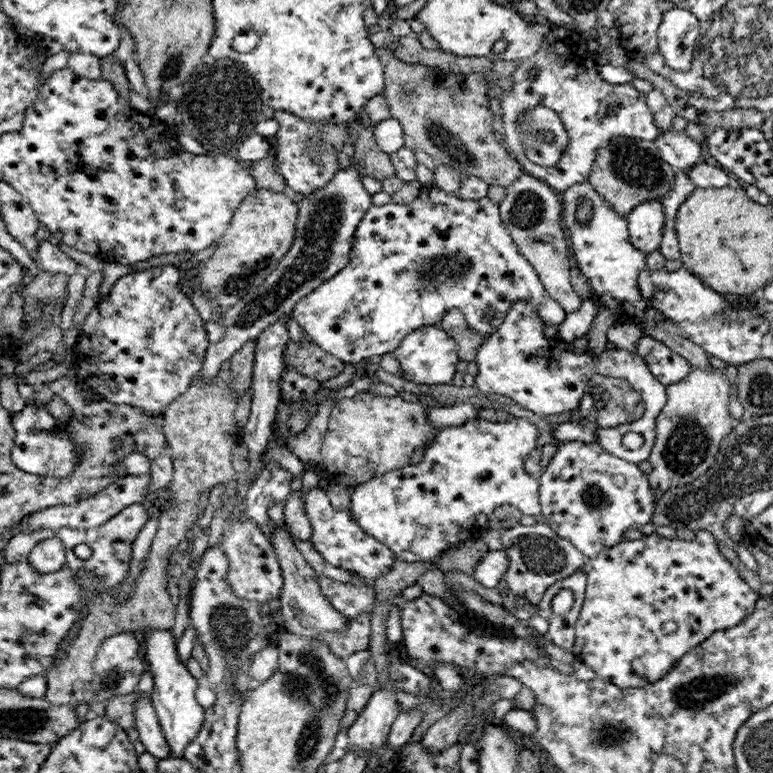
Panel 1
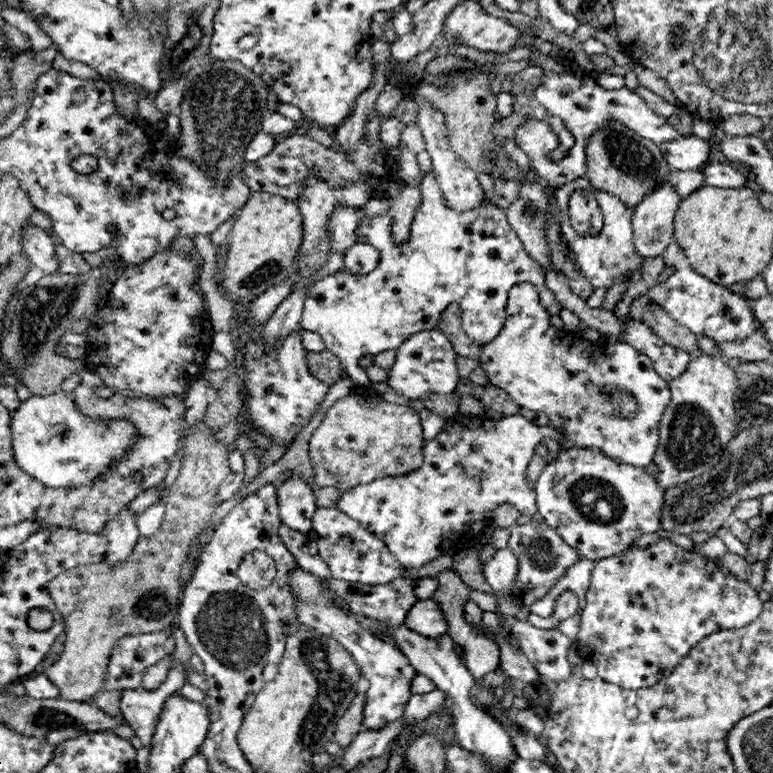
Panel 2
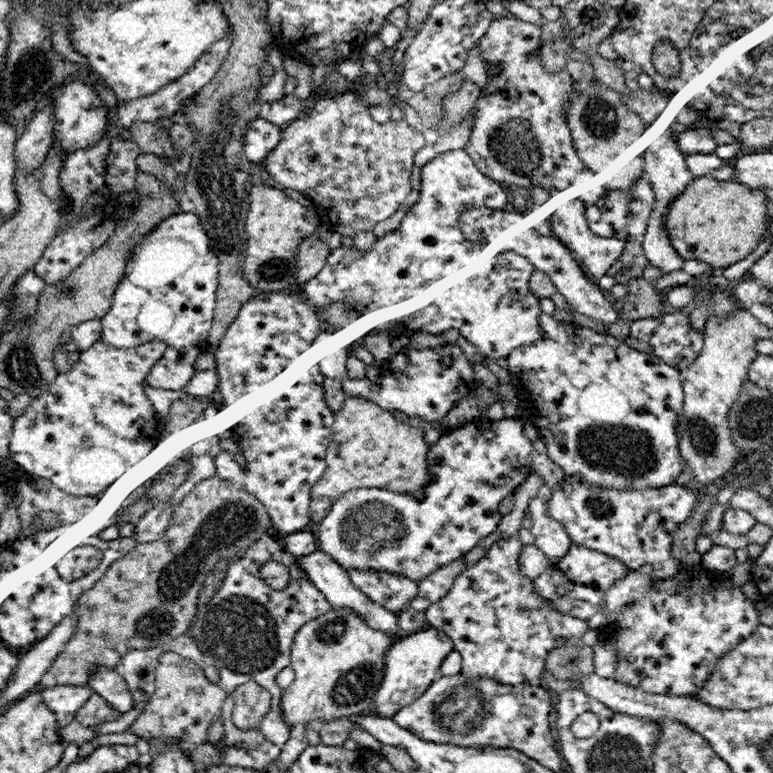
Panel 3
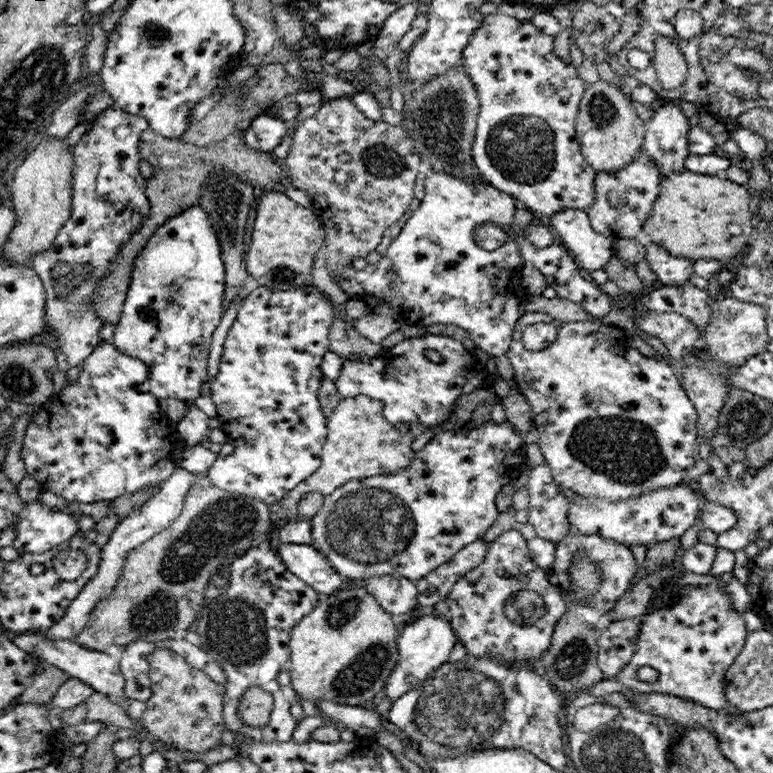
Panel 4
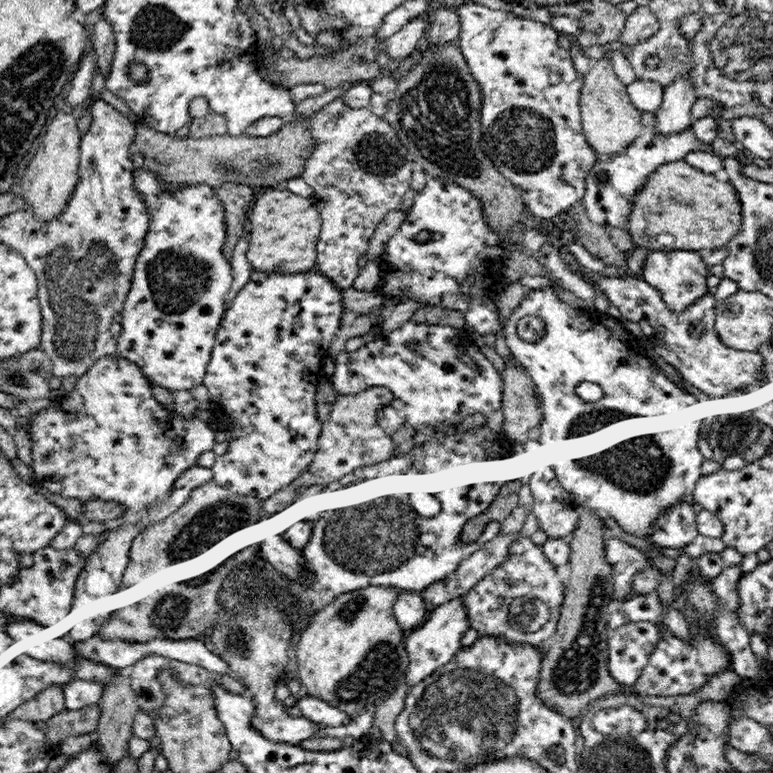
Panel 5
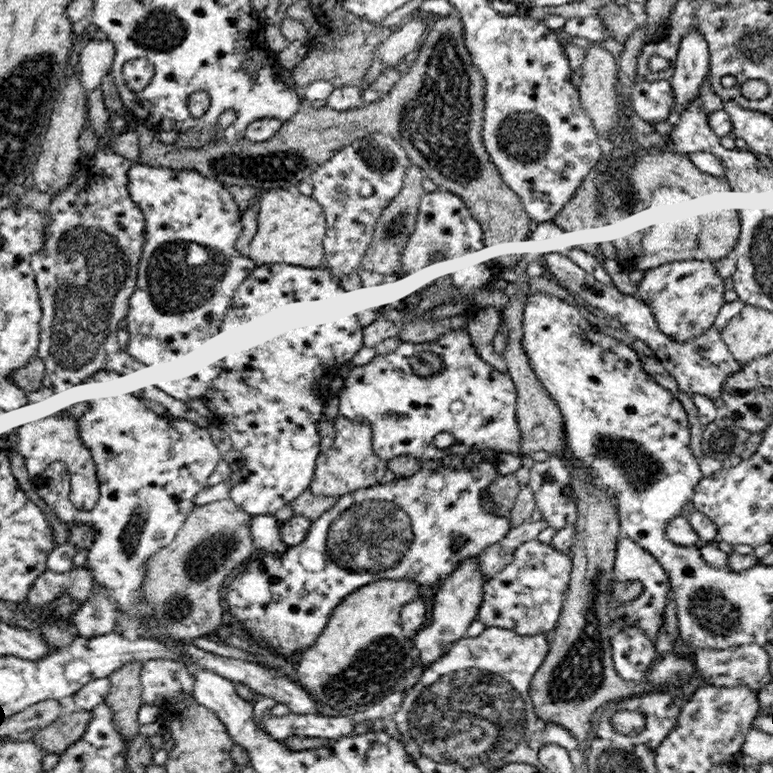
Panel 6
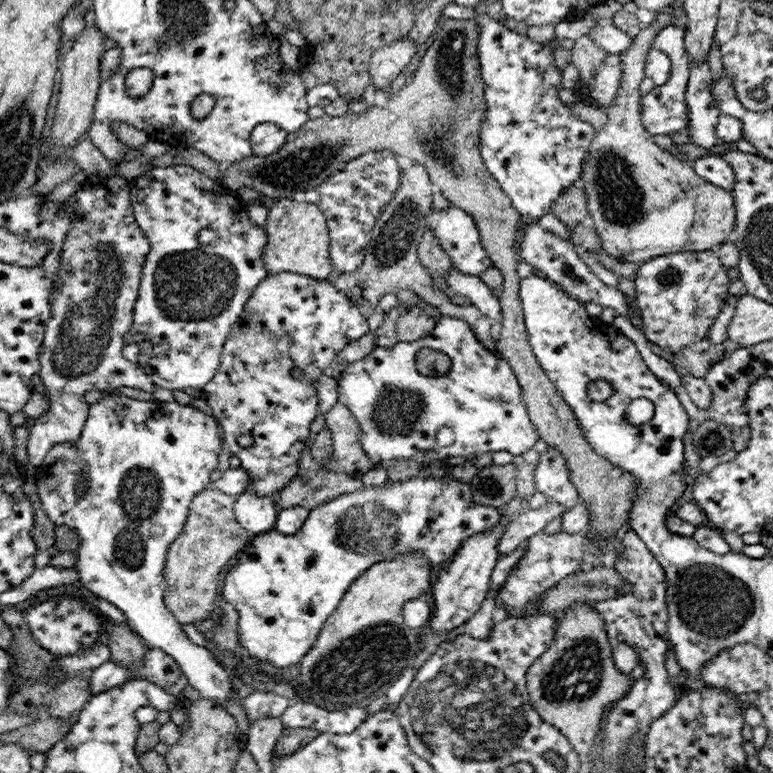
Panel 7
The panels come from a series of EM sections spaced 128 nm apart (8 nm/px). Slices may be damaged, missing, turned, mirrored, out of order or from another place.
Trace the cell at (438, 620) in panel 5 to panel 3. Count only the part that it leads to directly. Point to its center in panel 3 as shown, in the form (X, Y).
(412, 663)

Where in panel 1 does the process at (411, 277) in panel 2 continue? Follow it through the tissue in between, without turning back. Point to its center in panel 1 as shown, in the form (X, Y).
(410, 264)

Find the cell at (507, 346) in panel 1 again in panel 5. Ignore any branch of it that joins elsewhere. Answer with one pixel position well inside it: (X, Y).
(643, 458)

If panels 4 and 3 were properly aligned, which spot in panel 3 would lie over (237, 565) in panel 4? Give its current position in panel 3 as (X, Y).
(241, 571)

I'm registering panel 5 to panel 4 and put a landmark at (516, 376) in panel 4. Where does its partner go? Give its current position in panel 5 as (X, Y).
(512, 365)

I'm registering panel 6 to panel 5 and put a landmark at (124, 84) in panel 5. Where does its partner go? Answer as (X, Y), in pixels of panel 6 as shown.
(124, 84)

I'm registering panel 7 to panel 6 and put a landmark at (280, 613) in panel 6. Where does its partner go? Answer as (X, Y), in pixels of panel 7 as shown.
(278, 604)

